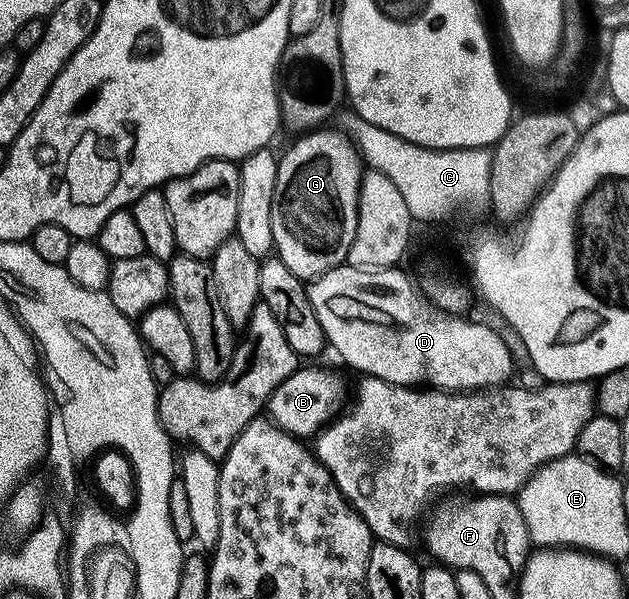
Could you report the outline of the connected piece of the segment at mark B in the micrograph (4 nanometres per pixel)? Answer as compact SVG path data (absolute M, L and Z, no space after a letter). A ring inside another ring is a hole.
M307 363L289 375L267 401L270 420L287 433L300 439L314 438L324 425L331 424L349 401L349 385L331 369L322 369L319 363ZM307 365L307 366L306 366Z

